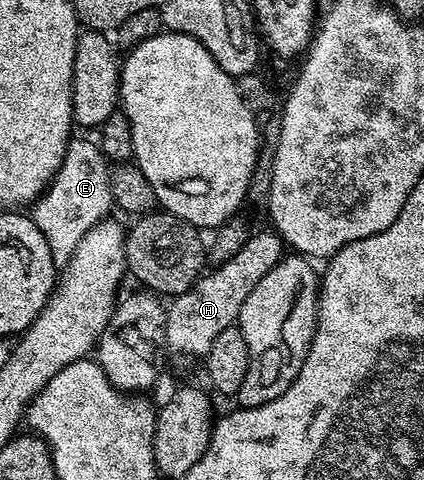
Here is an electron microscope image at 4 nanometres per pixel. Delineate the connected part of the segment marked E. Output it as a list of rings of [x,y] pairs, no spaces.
[[[72,137],[65,148],[65,160],[61,160],[61,168],[53,176],[47,189],[35,199],[29,216],[41,228],[41,236],[45,236],[45,244],[49,244],[49,252],[53,252],[56,267],[62,268],[71,259],[71,254],[81,244],[81,238],[89,228],[104,221],[113,210],[110,192],[109,163],[99,151],[98,141],[87,138]]]

